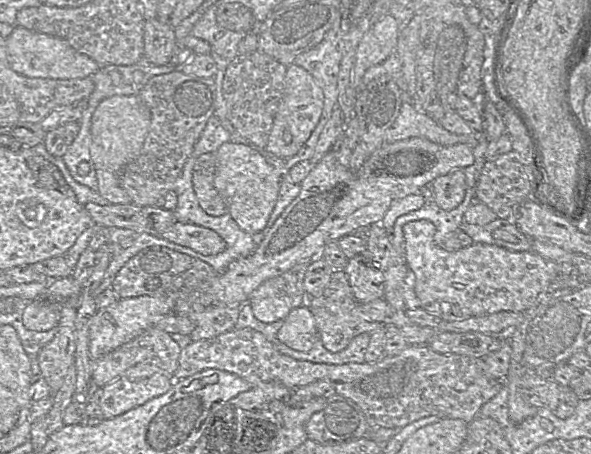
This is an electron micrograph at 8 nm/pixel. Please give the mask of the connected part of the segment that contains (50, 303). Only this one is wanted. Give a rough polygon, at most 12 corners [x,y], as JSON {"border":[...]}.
{"border":[[73,277],[57,278],[22,311],[24,326],[58,325],[63,301],[82,291]]}

